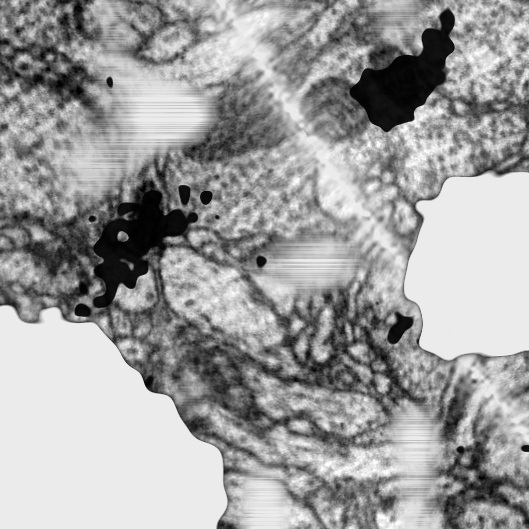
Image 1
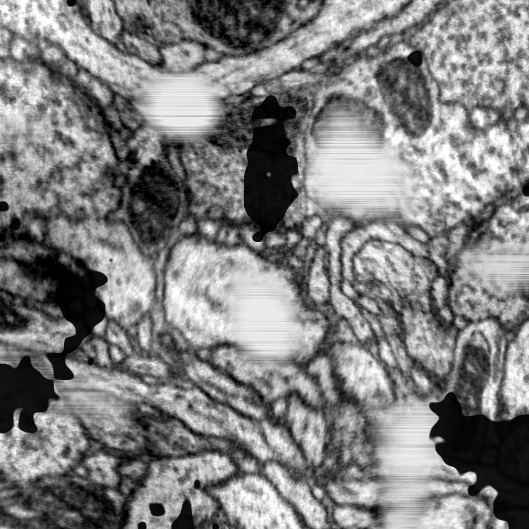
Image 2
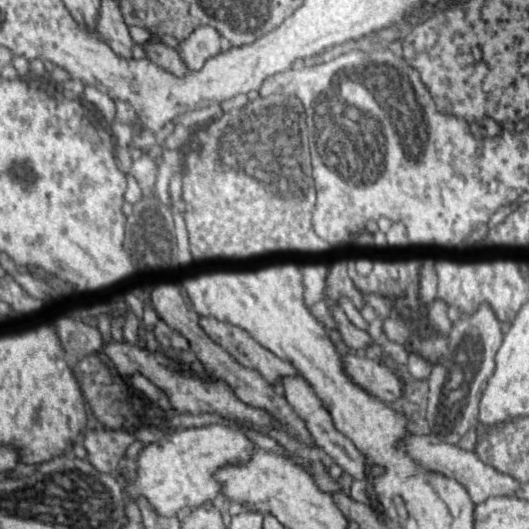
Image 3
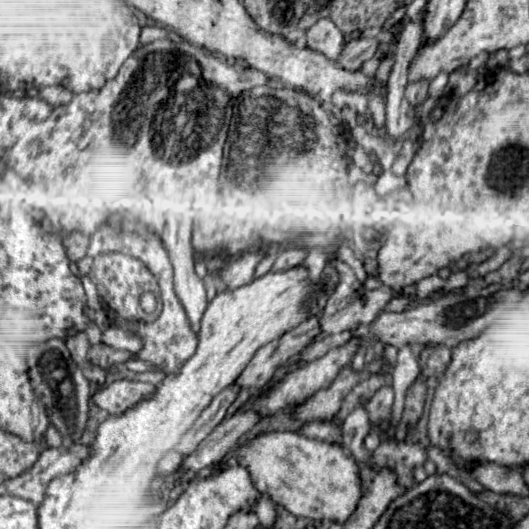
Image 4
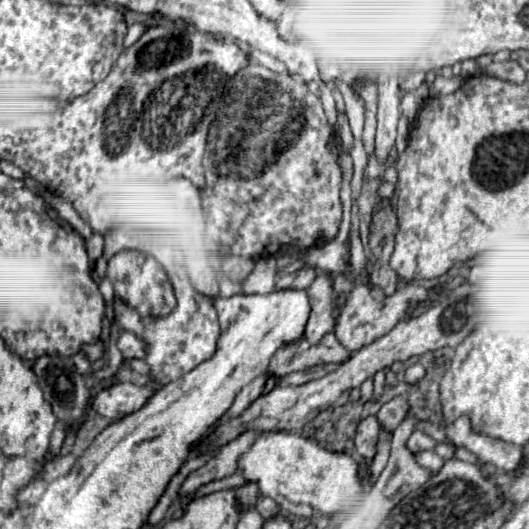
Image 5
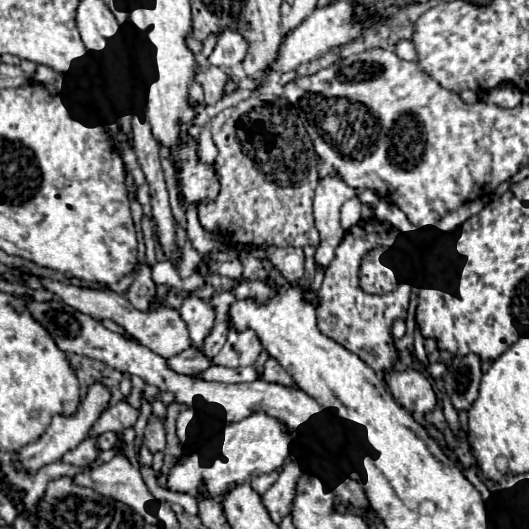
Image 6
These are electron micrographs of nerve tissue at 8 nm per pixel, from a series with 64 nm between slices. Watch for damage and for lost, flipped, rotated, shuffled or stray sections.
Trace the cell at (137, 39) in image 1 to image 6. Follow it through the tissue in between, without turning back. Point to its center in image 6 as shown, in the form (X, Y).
(212, 80)

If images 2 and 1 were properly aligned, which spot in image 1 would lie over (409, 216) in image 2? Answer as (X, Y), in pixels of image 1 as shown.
(402, 201)

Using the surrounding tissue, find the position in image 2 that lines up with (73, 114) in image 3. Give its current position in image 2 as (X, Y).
(66, 95)

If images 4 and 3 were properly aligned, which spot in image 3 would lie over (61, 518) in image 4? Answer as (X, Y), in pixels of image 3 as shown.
(456, 521)

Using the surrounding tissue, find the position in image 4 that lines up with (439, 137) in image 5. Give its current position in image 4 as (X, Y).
(451, 140)

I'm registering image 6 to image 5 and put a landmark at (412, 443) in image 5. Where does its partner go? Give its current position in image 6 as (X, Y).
(108, 446)

